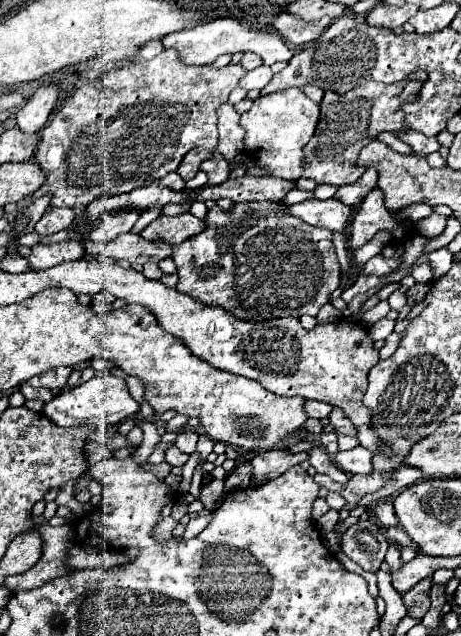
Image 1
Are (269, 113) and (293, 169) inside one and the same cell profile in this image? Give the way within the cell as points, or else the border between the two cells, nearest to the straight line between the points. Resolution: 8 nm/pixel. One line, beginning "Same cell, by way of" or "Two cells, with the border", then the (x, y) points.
Same cell, by way of (283, 140)

